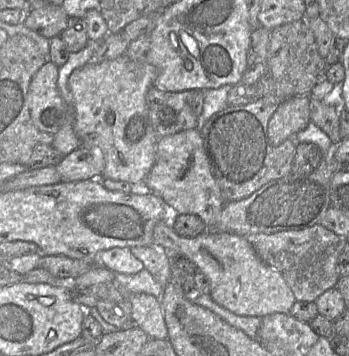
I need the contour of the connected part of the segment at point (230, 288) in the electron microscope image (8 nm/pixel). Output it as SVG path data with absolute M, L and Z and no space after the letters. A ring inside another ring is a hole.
M169 213L168 218L155 225L153 231L154 242L164 247L172 255L183 255L189 258L208 277L211 289L210 295L217 304L239 316L263 317L274 313L290 314L290 310L296 302L293 291L277 269L267 265L260 259L245 237L212 229L207 229L204 233L193 238L182 237L173 229L170 220L171 213Z

